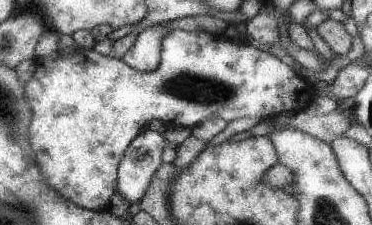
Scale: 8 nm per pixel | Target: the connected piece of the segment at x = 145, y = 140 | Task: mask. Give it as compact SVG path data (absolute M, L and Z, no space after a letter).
M146 127L126 147L117 169L117 192L128 203L139 203L152 175L160 167L166 147L163 134Z

